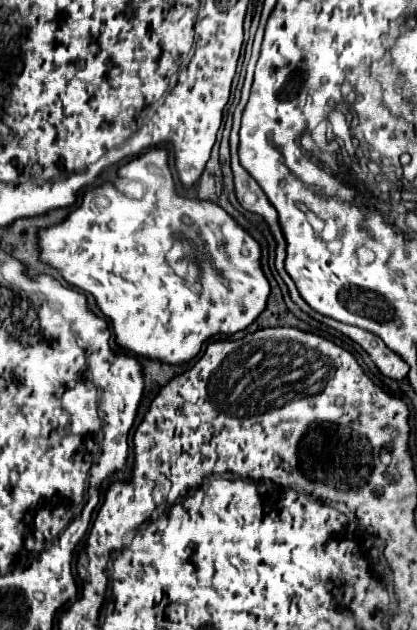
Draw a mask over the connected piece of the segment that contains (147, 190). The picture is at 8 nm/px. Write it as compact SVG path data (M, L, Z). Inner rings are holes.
M150 149L121 165L114 185L106 183L84 193L82 207L76 207L66 221L40 231L40 253L42 261L56 267L70 285L96 297L100 311L112 321L116 343L120 347L134 355L160 359L164 363L186 363L200 351L208 337L242 331L264 311L270 285L260 267L258 243L218 205L178 197L168 167L168 153L164 149ZM184 223L198 231L210 257L210 267L196 279L178 277L164 261L164 255L174 245L174 229L180 229Z

